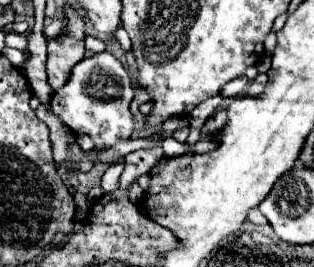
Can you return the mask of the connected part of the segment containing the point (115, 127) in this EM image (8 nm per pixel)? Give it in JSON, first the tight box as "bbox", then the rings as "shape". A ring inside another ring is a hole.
{"bbox":[50,51,134,147],"shape":[[[104,51],[104,53],[86,55],[86,59],[76,63],[76,67],[72,67],[68,83],[60,87],[60,91],[52,93],[50,107],[52,107],[52,113],[58,115],[72,133],[86,133],[96,145],[110,147],[120,139],[130,139],[132,135],[132,127],[134,127],[134,119],[130,113],[132,99],[134,99],[134,89],[132,89],[128,71],[122,67],[122,63],[114,55]],[[108,81],[110,85],[116,85],[120,97],[118,99],[92,97],[92,85],[100,87],[100,85],[108,85]]]}

